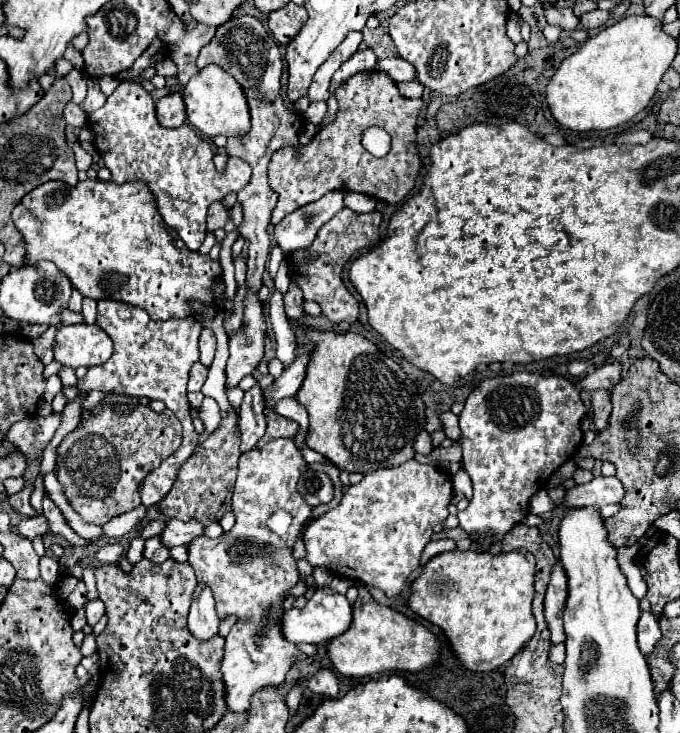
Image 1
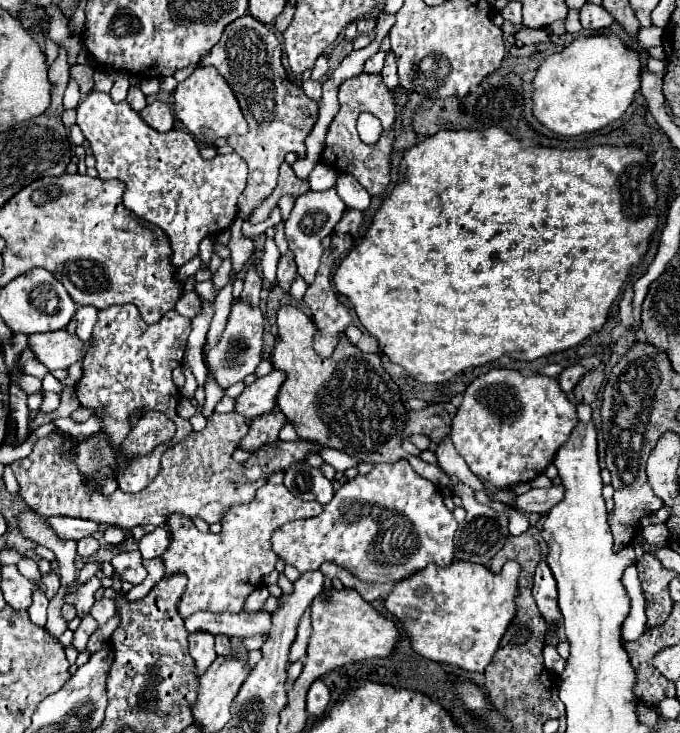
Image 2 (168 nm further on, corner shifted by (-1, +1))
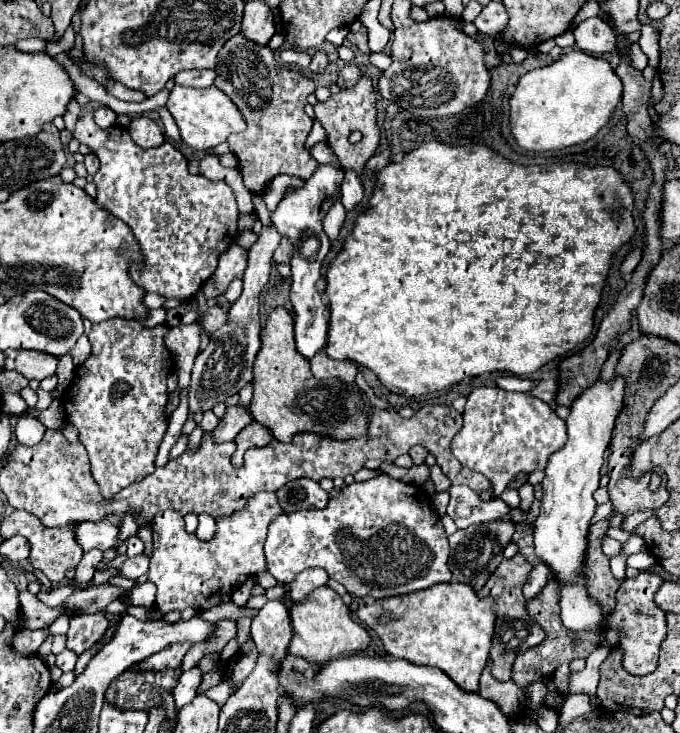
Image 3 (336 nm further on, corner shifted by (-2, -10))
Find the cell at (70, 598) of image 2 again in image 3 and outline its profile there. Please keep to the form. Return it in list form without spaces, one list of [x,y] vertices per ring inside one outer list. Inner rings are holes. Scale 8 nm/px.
[[[70,612],[70,630],[66,634],[68,638],[68,650],[74,650],[76,654],[82,654],[88,650],[92,644],[96,644],[106,628],[108,620],[102,612],[98,614],[84,614],[84,612]]]

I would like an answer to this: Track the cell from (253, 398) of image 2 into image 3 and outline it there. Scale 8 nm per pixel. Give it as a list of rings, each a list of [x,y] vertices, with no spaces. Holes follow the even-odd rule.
[[[230,406],[226,414],[220,418],[220,424],[216,426],[214,440],[216,442],[230,442],[246,428],[246,424],[252,424],[254,418],[250,416],[250,406]]]

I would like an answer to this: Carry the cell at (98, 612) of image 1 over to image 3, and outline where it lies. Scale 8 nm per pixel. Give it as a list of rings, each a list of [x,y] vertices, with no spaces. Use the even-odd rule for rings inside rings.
[[[64,650],[64,652],[60,652],[56,656],[56,666],[60,666],[64,672],[74,670],[76,662],[78,662],[78,654],[76,652],[70,652],[70,650]]]

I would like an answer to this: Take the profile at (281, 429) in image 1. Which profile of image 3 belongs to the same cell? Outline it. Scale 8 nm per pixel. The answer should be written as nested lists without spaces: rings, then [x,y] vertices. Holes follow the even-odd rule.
[[[252,422],[252,424],[246,426],[246,428],[238,434],[238,438],[236,438],[238,448],[236,448],[234,456],[232,456],[232,464],[242,468],[242,456],[244,456],[244,452],[246,452],[248,448],[256,448],[256,446],[262,448],[262,446],[270,444],[272,440],[274,440],[274,436],[270,436],[270,430],[268,430],[268,428],[262,428],[262,424]]]

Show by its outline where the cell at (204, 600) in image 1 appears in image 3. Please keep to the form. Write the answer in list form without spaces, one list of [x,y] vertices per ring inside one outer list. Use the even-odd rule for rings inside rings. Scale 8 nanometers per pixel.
[[[198,666],[190,668],[180,676],[180,684],[174,690],[174,702],[176,708],[182,708],[184,704],[190,704],[192,698],[198,694],[198,686],[202,682],[202,670]]]

